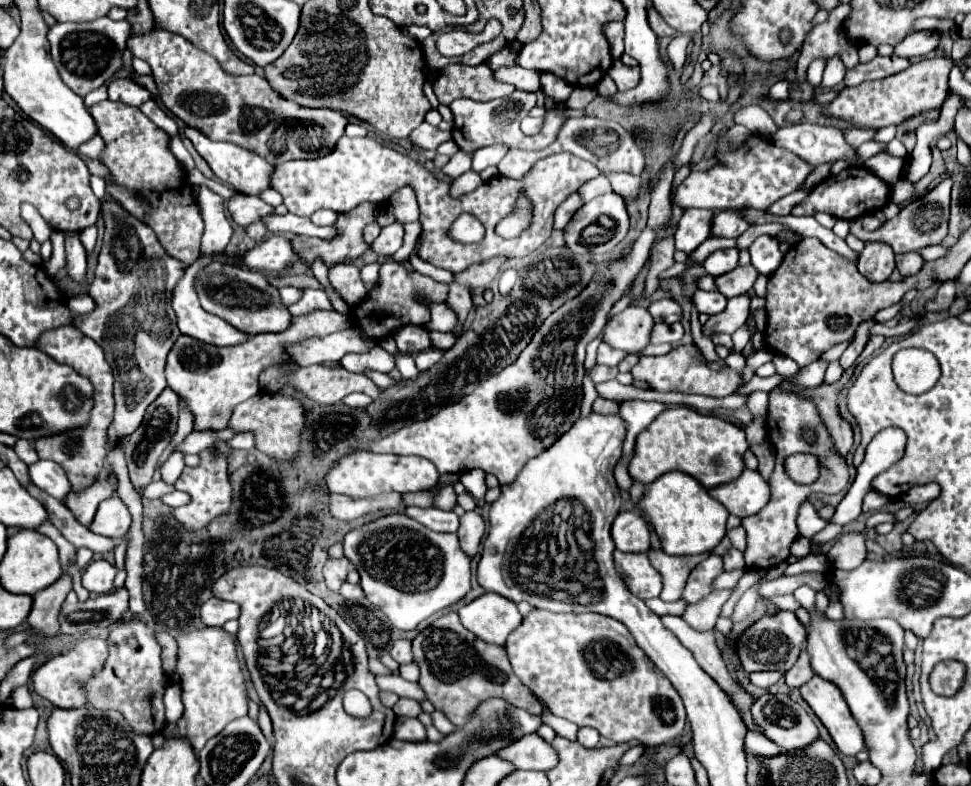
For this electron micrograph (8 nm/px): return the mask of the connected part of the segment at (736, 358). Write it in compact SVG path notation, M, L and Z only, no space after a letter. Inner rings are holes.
M730 354L726 359L725 359L726 364L736 370L739 375L740 375L740 385L739 387L745 385L745 381L743 379L742 371L744 369L744 366L746 364L746 358L743 356L743 354Z

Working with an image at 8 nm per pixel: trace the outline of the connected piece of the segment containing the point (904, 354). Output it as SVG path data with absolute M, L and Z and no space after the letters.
M906 348L896 352L892 360L896 384L904 392L922 394L930 390L940 378L940 364L934 354L918 348Z

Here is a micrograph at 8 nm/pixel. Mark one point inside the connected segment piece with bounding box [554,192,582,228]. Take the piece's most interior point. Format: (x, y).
(566, 210)

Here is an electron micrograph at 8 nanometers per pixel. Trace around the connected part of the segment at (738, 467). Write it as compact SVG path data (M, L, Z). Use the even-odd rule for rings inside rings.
M678 406L664 410L644 432L638 434L634 456L628 464L628 474L636 482L648 486L658 476L680 470L694 476L706 490L710 490L738 478L738 474L744 470L742 454L746 448L748 444L742 428L714 416L698 414L692 408Z

